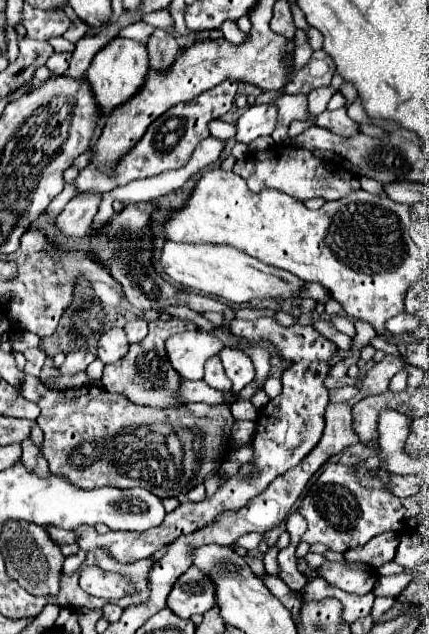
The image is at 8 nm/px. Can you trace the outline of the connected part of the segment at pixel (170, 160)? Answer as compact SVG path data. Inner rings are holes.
M232 80L232 82L222 82L216 88L202 92L200 96L196 96L190 102L180 102L180 104L172 106L168 112L164 112L160 118L156 118L152 122L152 126L148 128L148 132L144 134L140 144L136 144L136 148L132 148L132 152L128 152L128 156L124 156L124 164L120 164L120 168L116 168L116 176L100 176L96 172L96 168L86 166L72 184L76 186L78 194L86 194L86 192L102 194L116 186L124 186L132 180L150 178L150 176L162 174L166 170L178 170L178 168L186 166L192 152L198 148L198 144L210 136L206 124L214 118L224 116L230 110L234 96L236 96L236 82Z

